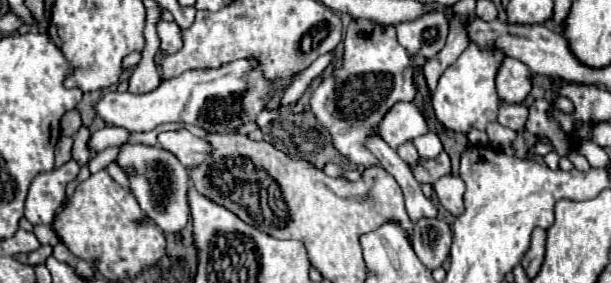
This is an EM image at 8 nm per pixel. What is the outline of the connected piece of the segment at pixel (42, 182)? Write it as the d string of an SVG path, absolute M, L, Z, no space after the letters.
M69 160L61 168L53 172L39 174L27 194L25 202L25 218L31 224L51 224L57 208L65 198L65 188L71 180L75 180L80 172L76 161Z

